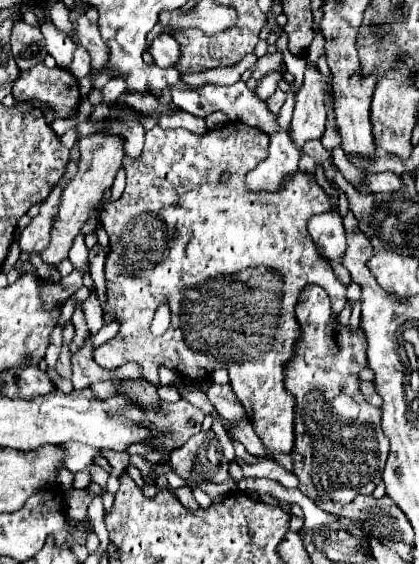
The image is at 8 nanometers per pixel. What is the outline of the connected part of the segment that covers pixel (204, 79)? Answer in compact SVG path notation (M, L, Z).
M248 54L234 68L206 70L206 72L200 72L200 74L184 74L182 82L186 82L188 86L200 86L200 84L234 84L236 80L240 80L240 76L248 68L252 68L252 64L256 64L256 58L254 58L254 54Z

